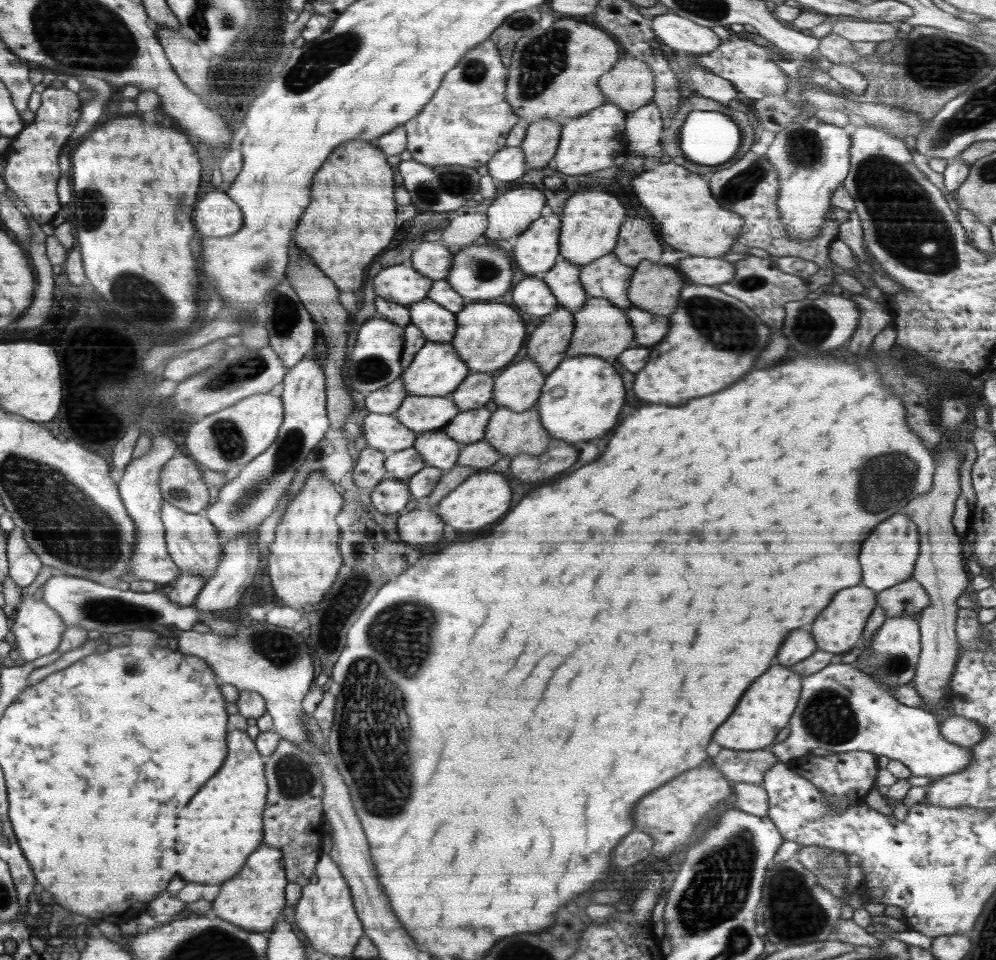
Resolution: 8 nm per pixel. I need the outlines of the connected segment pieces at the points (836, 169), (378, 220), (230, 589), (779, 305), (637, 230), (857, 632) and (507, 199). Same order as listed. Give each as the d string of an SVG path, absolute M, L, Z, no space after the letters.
M814 116L800 118L784 130L776 134L775 139L768 148L765 157L772 163L773 169L777 172L778 198L777 210L780 211L781 221L785 224L789 239L807 241L814 238L824 224L832 217L834 208L831 203L831 195L836 188L842 186L843 180L847 177L850 168L850 139L851 128L838 128L832 124L824 124Z
M354 140L340 146L340 150L336 150L336 154L328 160L328 166L316 174L316 182L312 184L312 206L308 206L308 214L300 218L300 226L295 230L296 247L315 260L316 266L336 283L340 292L354 292L362 286L364 268L390 244L396 234L396 185L394 170L387 163L387 158L376 142Z
M259 527L251 530L249 534L243 534L239 538L226 541L224 545L224 556L220 559L219 566L212 578L203 586L203 589L198 594L194 607L198 611L204 613L209 611L226 611L233 609L240 602L240 598L244 596L246 588L252 584L254 576L260 567L261 553L258 549Z
M750 255L748 258L740 260L740 262L735 262L734 266L736 267L736 272L733 279L715 287L724 292L724 294L738 298L740 302L749 306L754 311L754 314L766 326L769 326L772 332L782 333L786 303L814 296L813 291L806 284L805 280L793 274L782 272L776 262L772 262L768 258L757 258Z
M632 218L622 223L613 252L620 263L635 267L646 260L658 263L662 246L646 220Z
M862 583L840 590L836 594L836 598L832 598L832 602L818 614L818 618L812 626L812 636L818 644L818 650L834 652L836 657L857 650L856 646L860 643L861 634L868 623L868 618L876 609L876 596L875 591L866 588Z
M530 185L508 190L506 194L498 192L486 211L486 238L493 242L522 234L541 217L545 200L544 194Z

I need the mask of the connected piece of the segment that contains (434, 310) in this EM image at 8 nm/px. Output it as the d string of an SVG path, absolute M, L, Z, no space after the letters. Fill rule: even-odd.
M428 297L408 307L411 323L422 331L424 338L432 342L451 342L456 332L456 315L452 311Z

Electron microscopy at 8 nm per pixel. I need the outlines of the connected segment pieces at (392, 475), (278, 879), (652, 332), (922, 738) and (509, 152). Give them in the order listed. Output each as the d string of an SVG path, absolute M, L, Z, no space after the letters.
M414 446L399 450L394 453L387 453L384 461L386 474L383 479L408 480L413 474L426 466L423 456Z
M260 846L252 858L248 858L248 866L232 878L232 882L224 882L220 894L216 896L212 908L218 918L224 918L228 922L236 922L238 926L244 926L247 931L260 931L269 933L272 924L276 924L276 918L284 910L284 890L286 890L286 877L282 866L283 851Z
M631 307L626 313L634 329L633 342L636 346L652 346L660 342L670 330L668 316L650 314L638 307Z
M833 662L816 674L805 676L801 687L798 704L789 720L790 736L771 749L780 762L786 764L810 753L813 748L824 748L830 754L863 750L873 752L877 757L887 756L890 760L903 762L914 776L937 779L960 772L973 759L970 747L958 746L940 735L941 718L932 709L912 708L898 702L886 687L851 664Z
M520 147L502 148L487 162L487 167L498 186L504 182L513 182L526 172L524 151Z

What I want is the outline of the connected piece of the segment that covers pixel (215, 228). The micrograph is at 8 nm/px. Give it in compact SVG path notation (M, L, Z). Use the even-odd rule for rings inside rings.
M220 186L196 206L196 226L204 236L230 237L244 226L244 214L239 203Z

